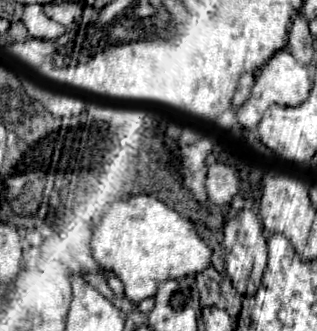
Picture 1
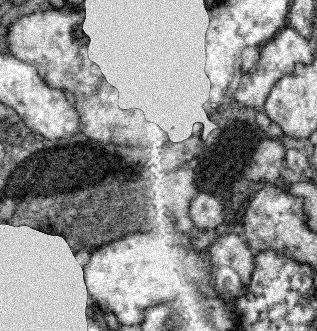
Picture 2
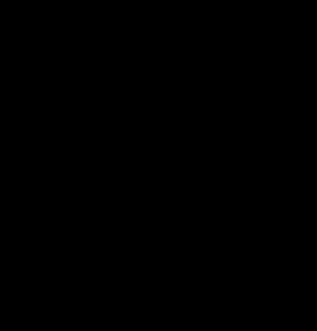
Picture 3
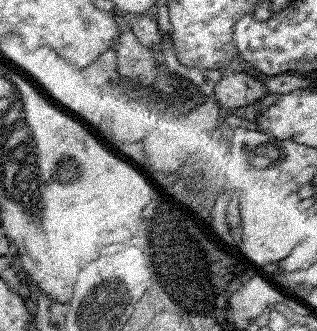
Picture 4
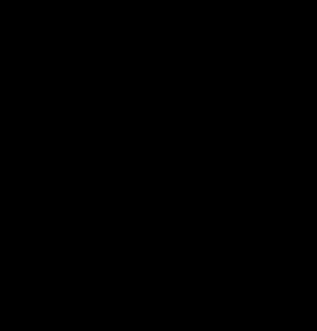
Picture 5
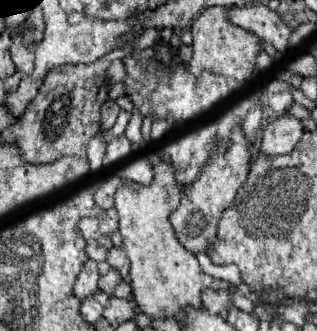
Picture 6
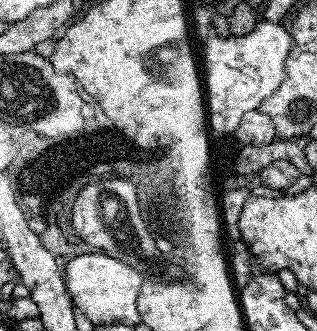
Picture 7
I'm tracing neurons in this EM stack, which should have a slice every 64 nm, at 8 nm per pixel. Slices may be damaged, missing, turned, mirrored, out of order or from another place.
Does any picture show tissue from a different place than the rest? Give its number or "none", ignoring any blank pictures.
6

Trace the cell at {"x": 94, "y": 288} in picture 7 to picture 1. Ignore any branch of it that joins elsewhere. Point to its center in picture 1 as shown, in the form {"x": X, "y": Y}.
{"x": 145, "y": 245}

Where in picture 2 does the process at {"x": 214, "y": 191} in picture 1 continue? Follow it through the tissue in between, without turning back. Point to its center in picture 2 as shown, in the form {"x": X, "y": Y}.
{"x": 208, "y": 214}

